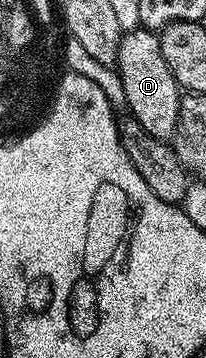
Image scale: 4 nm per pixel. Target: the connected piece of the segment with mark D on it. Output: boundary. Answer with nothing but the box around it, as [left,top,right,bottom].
[114,26,182,141]

